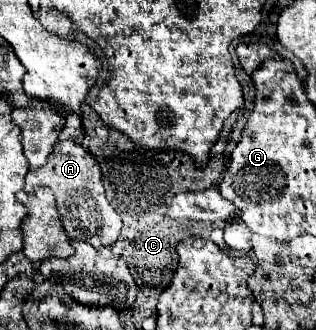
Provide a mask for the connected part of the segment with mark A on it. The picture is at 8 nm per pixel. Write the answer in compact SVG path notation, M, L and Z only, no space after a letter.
M75 141L55 143L47 163L37 171L29 171L25 177L27 193L37 191L39 187L49 187L53 191L57 199L57 211L65 225L65 233L71 241L85 241L93 245L95 249L109 247L117 241L119 231L123 227L121 217L117 215L117 211L109 205L105 197L97 161L81 145L77 145Z

